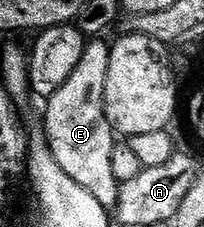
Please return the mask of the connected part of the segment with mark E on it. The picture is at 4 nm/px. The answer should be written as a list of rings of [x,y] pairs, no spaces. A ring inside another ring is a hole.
[[[92,40],[85,45],[82,60],[78,60],[78,68],[70,75],[70,80],[58,88],[46,99],[48,106],[44,110],[44,134],[48,150],[54,156],[58,168],[74,180],[74,184],[82,184],[98,204],[105,208],[115,207],[118,200],[120,184],[114,180],[114,171],[110,165],[110,152],[114,152],[114,144],[118,140],[104,107],[106,92],[106,68],[108,67],[109,43],[104,40]]]

